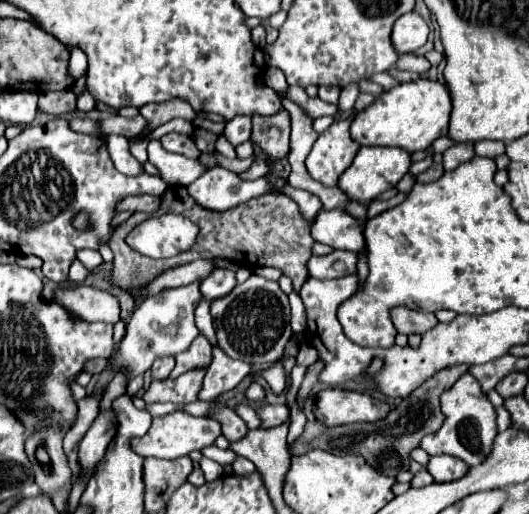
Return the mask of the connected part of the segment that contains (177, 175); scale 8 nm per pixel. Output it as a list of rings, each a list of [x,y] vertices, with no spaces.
[[[159,141],[149,143],[149,161],[159,169],[159,175],[163,181],[167,181],[167,185],[189,185],[205,171],[199,161],[173,155],[165,151]]]

